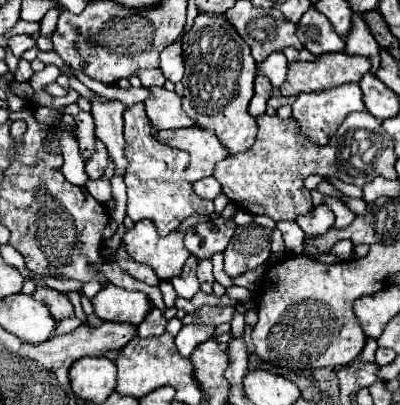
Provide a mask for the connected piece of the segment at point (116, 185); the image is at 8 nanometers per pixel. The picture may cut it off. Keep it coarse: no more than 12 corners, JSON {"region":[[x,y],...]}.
{"region":[[115,173],[111,181],[115,200],[111,218],[123,223],[127,210],[124,175]]}

